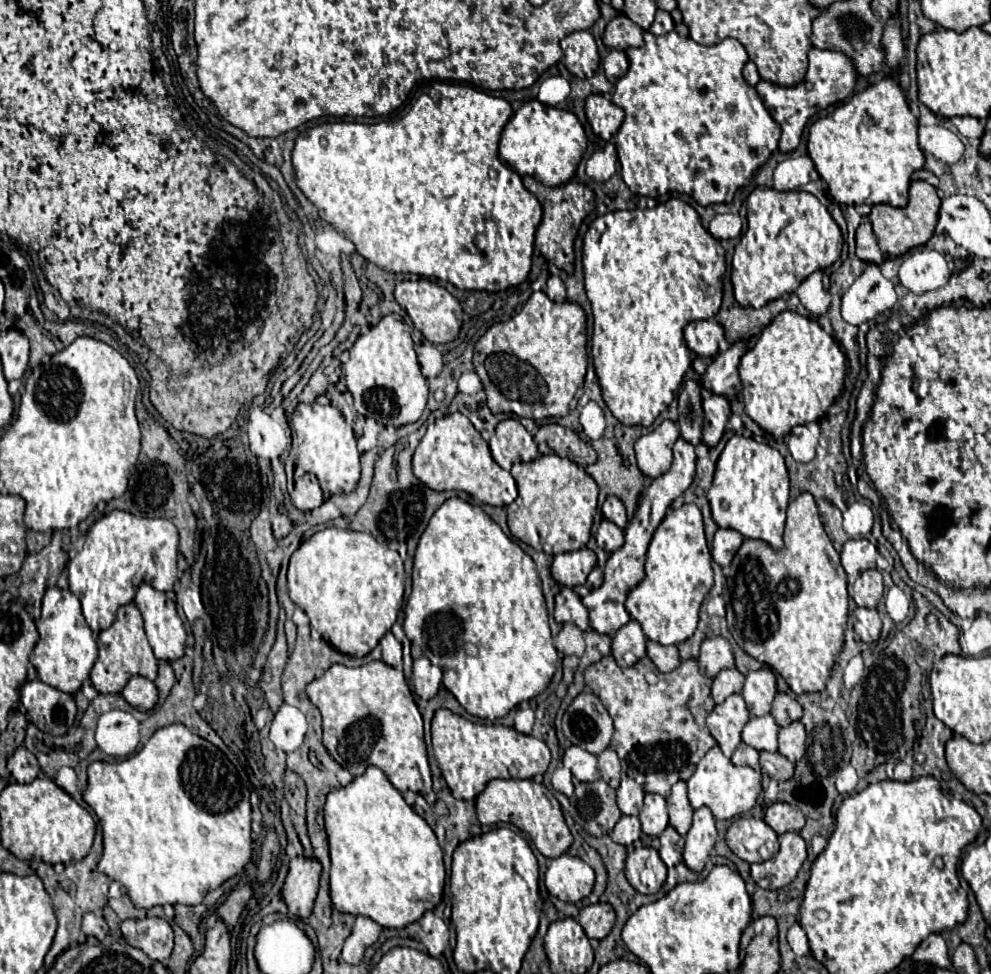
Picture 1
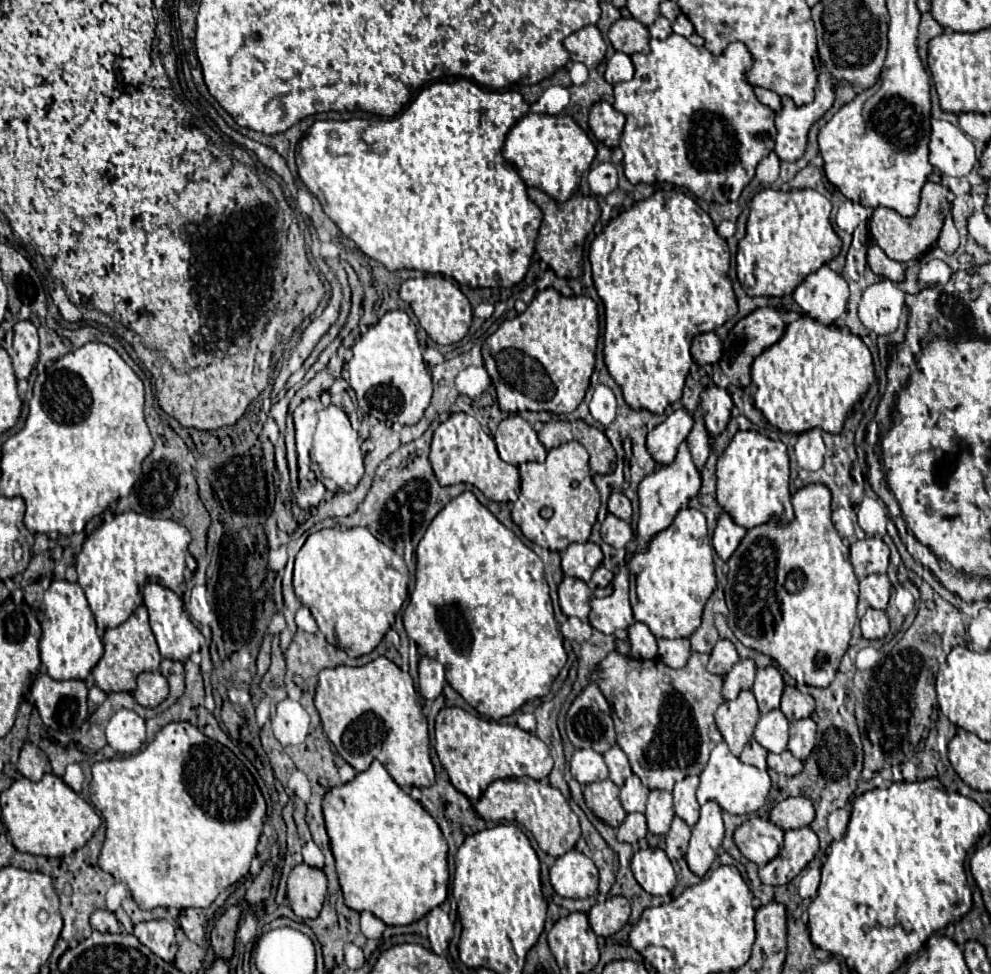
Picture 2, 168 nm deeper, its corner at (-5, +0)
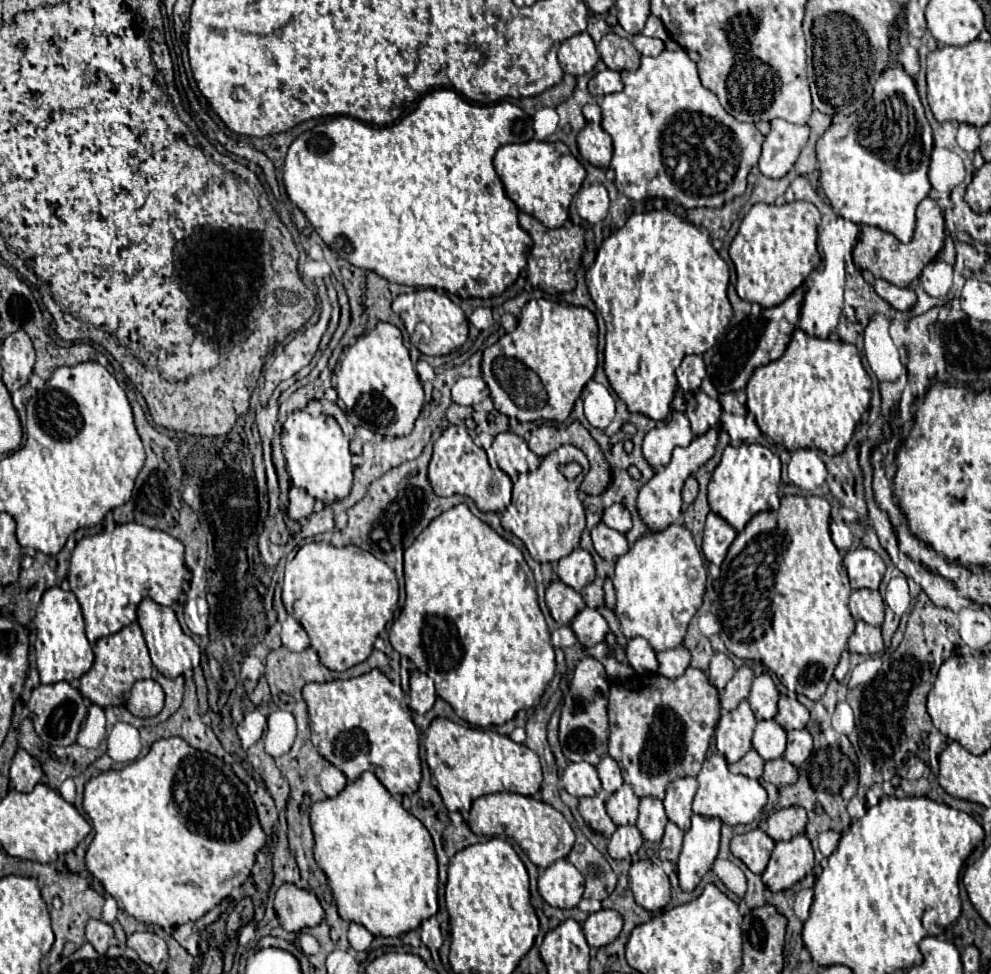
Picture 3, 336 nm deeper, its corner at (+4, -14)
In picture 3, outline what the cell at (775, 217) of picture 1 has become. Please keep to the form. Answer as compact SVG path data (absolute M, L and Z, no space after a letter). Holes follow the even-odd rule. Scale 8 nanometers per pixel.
M793 201L781 207L755 203L741 221L729 255L737 271L737 293L741 299L759 303L761 307L775 307L783 303L797 287L801 287L807 275L819 265L817 253L817 227L821 215L813 203Z

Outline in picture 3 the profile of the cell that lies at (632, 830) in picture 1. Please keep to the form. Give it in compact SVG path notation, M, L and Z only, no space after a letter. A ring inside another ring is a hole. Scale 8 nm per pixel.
M617 827L609 839L609 855L613 859L627 859L639 851L643 837L637 827Z

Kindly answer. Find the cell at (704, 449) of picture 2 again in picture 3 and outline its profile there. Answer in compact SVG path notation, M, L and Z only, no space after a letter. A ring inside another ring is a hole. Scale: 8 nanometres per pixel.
M689 477L687 481L685 481L685 487L683 487L683 493L681 493L681 497L683 497L683 507L687 509L695 499L697 499L697 491L699 491L699 487L697 487L697 481L693 479L693 477Z

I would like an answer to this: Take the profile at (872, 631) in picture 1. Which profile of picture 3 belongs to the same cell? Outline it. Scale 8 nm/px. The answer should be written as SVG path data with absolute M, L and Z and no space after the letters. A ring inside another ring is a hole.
M857 621L853 635L849 637L849 651L859 655L879 655L883 653L883 637L881 629Z

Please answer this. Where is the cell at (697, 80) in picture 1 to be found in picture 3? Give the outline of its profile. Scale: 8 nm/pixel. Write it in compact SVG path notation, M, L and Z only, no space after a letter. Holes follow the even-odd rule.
M685 49L663 51L659 57L641 57L637 71L623 71L623 91L605 95L601 99L603 121L601 127L613 139L611 169L615 171L615 187L633 201L647 197L661 197L681 203L685 209L693 207L721 207L747 187L747 175L757 165L763 135L751 123L739 123L727 115L719 105L717 95L705 89L697 75L697 65L689 59Z

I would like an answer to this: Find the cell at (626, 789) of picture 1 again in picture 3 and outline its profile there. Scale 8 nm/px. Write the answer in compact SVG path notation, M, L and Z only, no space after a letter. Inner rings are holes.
M627 783L621 785L607 801L607 815L613 819L615 825L635 825L637 821L637 807L639 807L639 797L631 791Z

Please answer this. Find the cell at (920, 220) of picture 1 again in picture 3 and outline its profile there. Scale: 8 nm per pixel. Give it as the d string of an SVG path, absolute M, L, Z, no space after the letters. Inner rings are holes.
M925 197L917 207L917 227L911 243L901 245L891 233L885 233L877 227L863 225L861 237L853 249L853 261L859 269L871 271L875 279L885 279L897 287L911 287L913 281L919 279L923 267L931 263L945 245L945 219L943 211L931 197Z

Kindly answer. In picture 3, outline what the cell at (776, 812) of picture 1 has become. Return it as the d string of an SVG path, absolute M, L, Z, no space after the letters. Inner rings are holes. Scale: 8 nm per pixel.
M787 807L779 809L767 819L767 835L775 841L789 841L795 835L805 833L807 813L803 807Z

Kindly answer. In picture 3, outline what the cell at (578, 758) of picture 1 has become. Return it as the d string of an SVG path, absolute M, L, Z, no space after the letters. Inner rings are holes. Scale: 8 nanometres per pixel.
M569 763L561 777L561 787L575 797L595 797L601 793L597 769L589 763Z

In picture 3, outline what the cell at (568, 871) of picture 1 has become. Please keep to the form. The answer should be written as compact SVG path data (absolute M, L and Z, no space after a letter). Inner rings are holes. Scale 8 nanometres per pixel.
M559 859L539 877L539 893L551 907L577 907L583 897L583 875L567 859Z

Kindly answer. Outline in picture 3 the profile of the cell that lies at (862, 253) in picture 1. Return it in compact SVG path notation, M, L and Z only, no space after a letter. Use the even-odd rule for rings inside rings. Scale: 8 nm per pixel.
M875 279L875 291L897 311L909 311L917 301L917 295L913 289L895 287L893 283L883 279Z

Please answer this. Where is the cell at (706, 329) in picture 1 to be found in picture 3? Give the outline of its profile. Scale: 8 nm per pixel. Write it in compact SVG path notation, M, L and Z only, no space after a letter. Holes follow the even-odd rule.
M687 355L683 359L683 363L677 367L675 371L677 375L677 383L683 391L691 393L691 391L697 391L701 381L705 379L707 371L705 371L705 363L703 363L703 357L701 355Z

